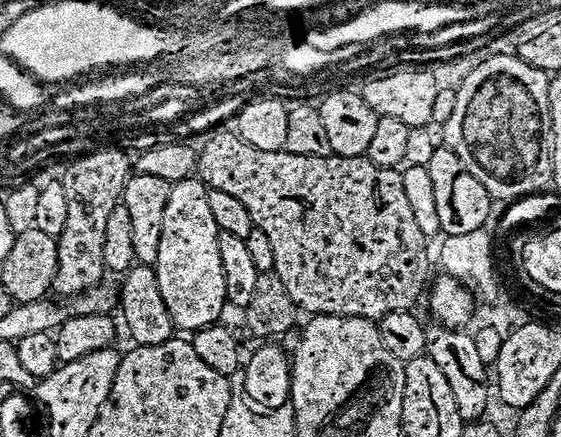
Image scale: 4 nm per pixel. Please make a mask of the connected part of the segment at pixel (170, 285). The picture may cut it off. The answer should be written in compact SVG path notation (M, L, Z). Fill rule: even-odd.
M190 176L171 184L170 195L167 196L166 210L162 217L162 231L156 248L156 259L152 263L158 279L158 289L166 309L170 313L173 326L184 333L193 333L215 324L223 305L226 305L225 277L221 267L219 248L219 229L211 214L208 187L197 176Z

